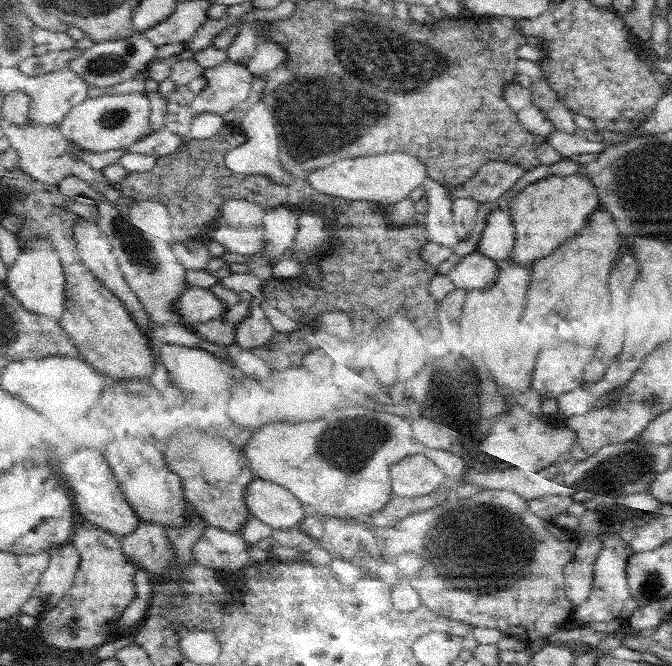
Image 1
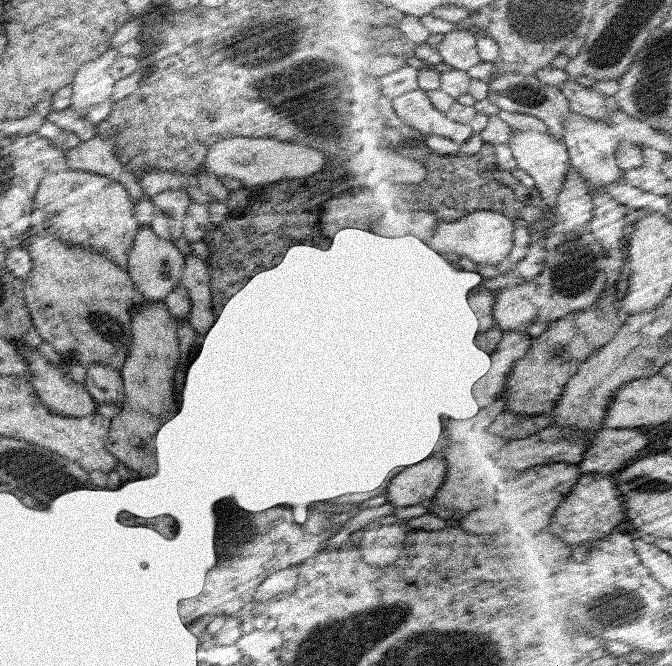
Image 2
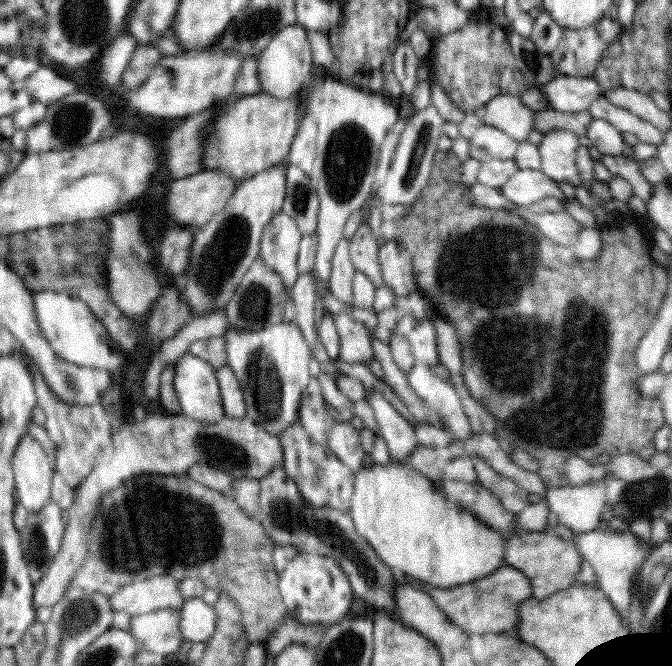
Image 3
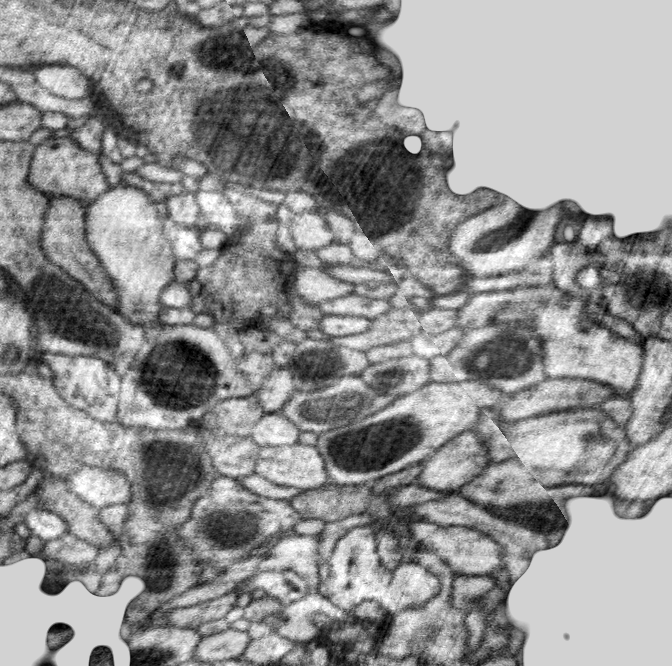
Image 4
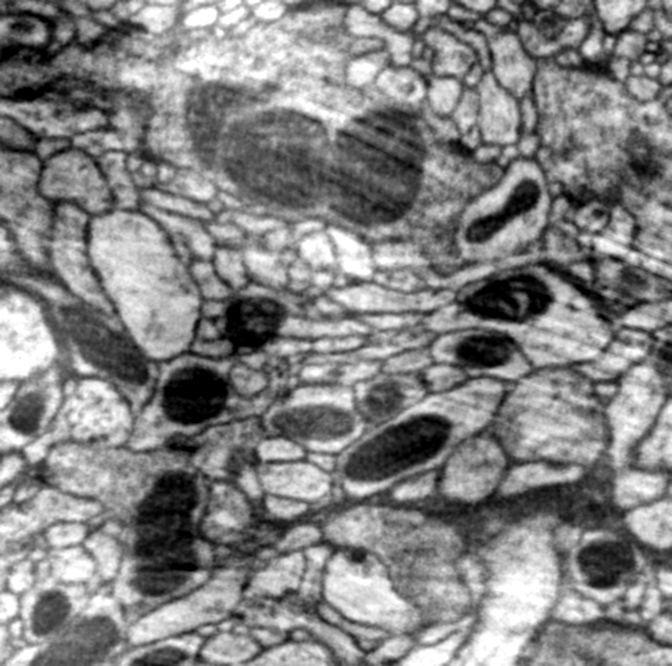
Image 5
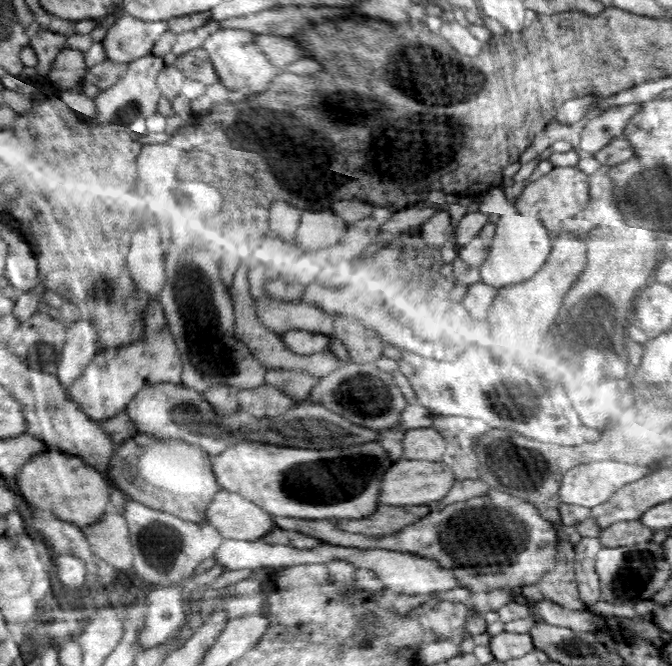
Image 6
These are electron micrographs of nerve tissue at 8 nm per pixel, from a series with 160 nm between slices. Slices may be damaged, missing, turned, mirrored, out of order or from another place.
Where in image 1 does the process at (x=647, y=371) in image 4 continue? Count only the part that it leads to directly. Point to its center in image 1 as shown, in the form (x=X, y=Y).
(x=37, y=278)

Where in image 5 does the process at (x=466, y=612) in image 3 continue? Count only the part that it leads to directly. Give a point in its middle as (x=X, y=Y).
(x=68, y=232)

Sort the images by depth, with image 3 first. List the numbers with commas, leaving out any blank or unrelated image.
3, 5, 4, 6, 1, 2

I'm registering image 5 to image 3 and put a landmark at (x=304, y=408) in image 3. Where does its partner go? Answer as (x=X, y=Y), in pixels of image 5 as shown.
(x=262, y=388)

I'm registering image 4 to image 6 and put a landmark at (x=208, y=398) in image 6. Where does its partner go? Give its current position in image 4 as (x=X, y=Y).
(x=498, y=387)

